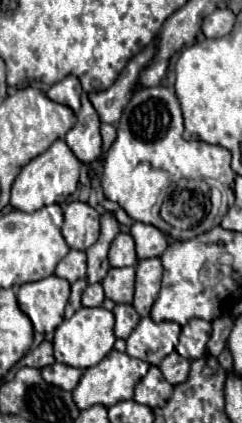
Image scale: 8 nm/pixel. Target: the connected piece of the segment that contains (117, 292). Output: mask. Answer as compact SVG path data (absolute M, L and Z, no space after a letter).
M111 267L107 277L103 279L105 297L115 303L131 303L133 301L133 283L135 283L135 267Z

